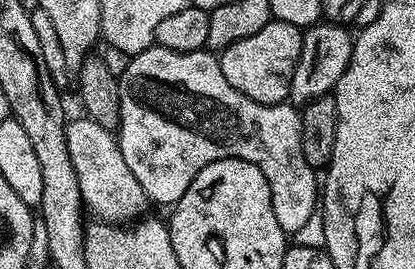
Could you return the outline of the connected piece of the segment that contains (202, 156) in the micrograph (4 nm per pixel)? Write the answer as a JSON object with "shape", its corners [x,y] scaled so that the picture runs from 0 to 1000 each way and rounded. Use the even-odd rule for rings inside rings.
{"shape":[[[378,164],[359,171],[347,193],[320,204],[306,227],[313,234],[296,260],[289,260],[284,294],[289,431],[284,435],[280,509],[289,565],[299,580],[299,599],[308,606],[308,628],[318,636],[318,654],[328,654],[328,669],[337,669],[337,699],[347,699],[354,740],[364,755],[383,751],[386,762],[400,766],[400,773],[417,770],[419,755],[434,743],[434,729],[443,729],[443,714],[453,714],[453,684],[463,684],[463,669],[472,669],[482,625],[492,625],[520,595],[576,587],[598,610],[617,610],[617,625],[627,625],[627,639],[636,639],[636,669],[646,669],[646,699],[655,714],[655,773],[665,788],[665,818],[675,833],[675,848],[689,859],[692,874],[706,877],[713,862],[723,862],[723,844],[752,807],[752,788],[769,777],[771,766],[771,662],[769,651],[766,662],[757,651],[764,647],[759,621],[747,617],[742,595],[733,595],[733,550],[723,535],[728,431],[720,398],[696,375],[667,379],[653,394],[627,387],[617,372],[588,357],[588,342],[569,342],[569,327],[559,327],[559,312],[549,312],[549,297],[540,297],[540,268],[530,253],[525,223],[528,204],[496,178],[465,186],[463,193],[424,193]]]}

